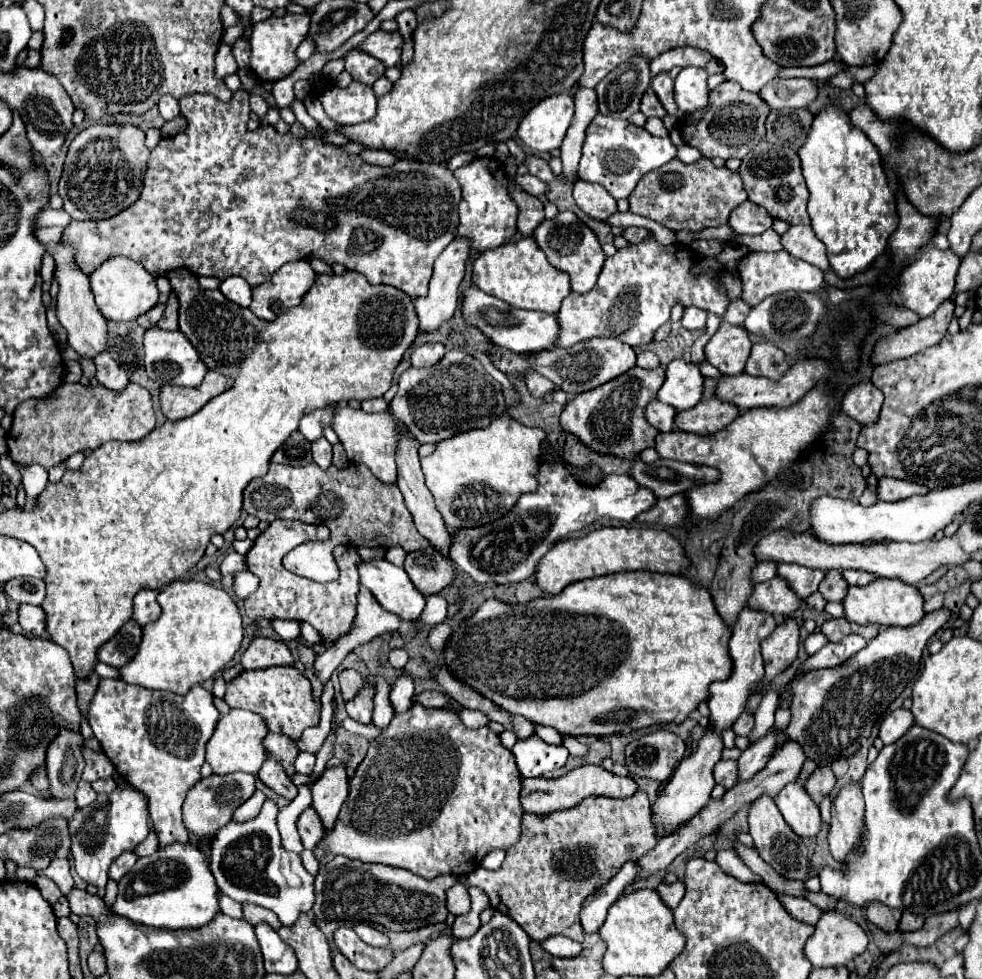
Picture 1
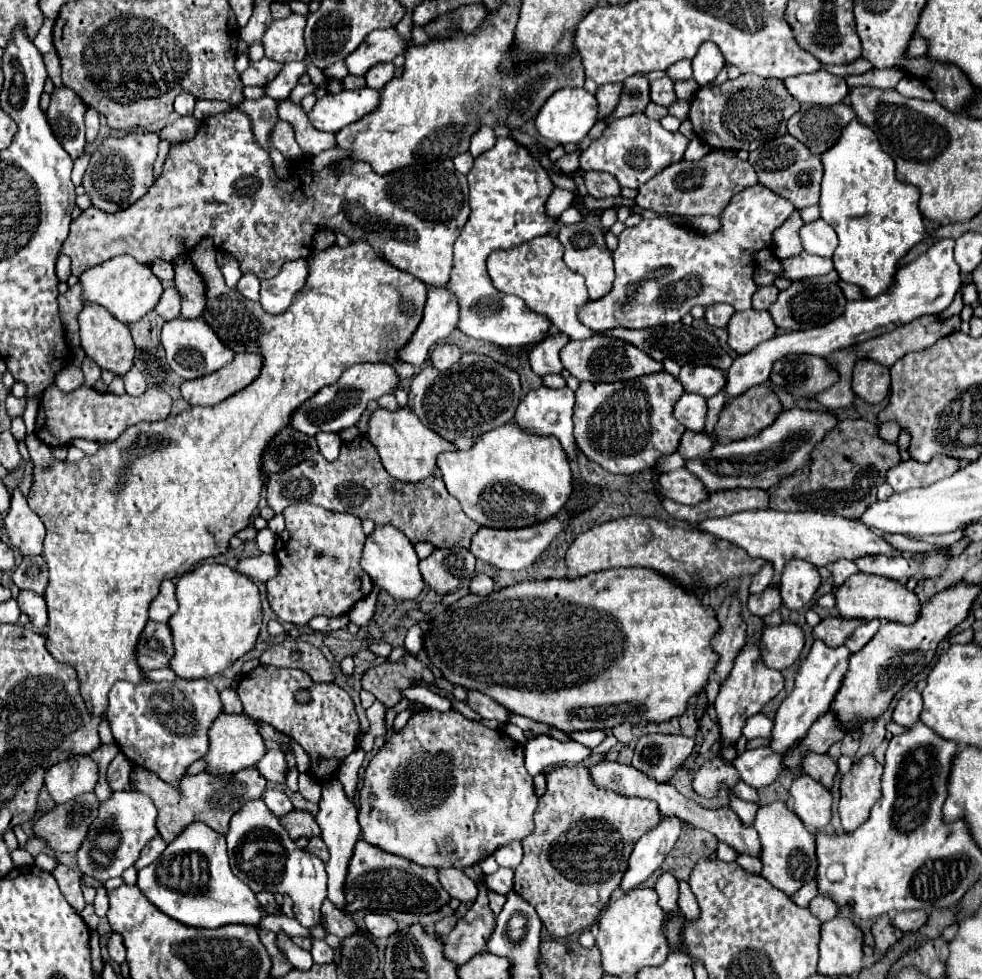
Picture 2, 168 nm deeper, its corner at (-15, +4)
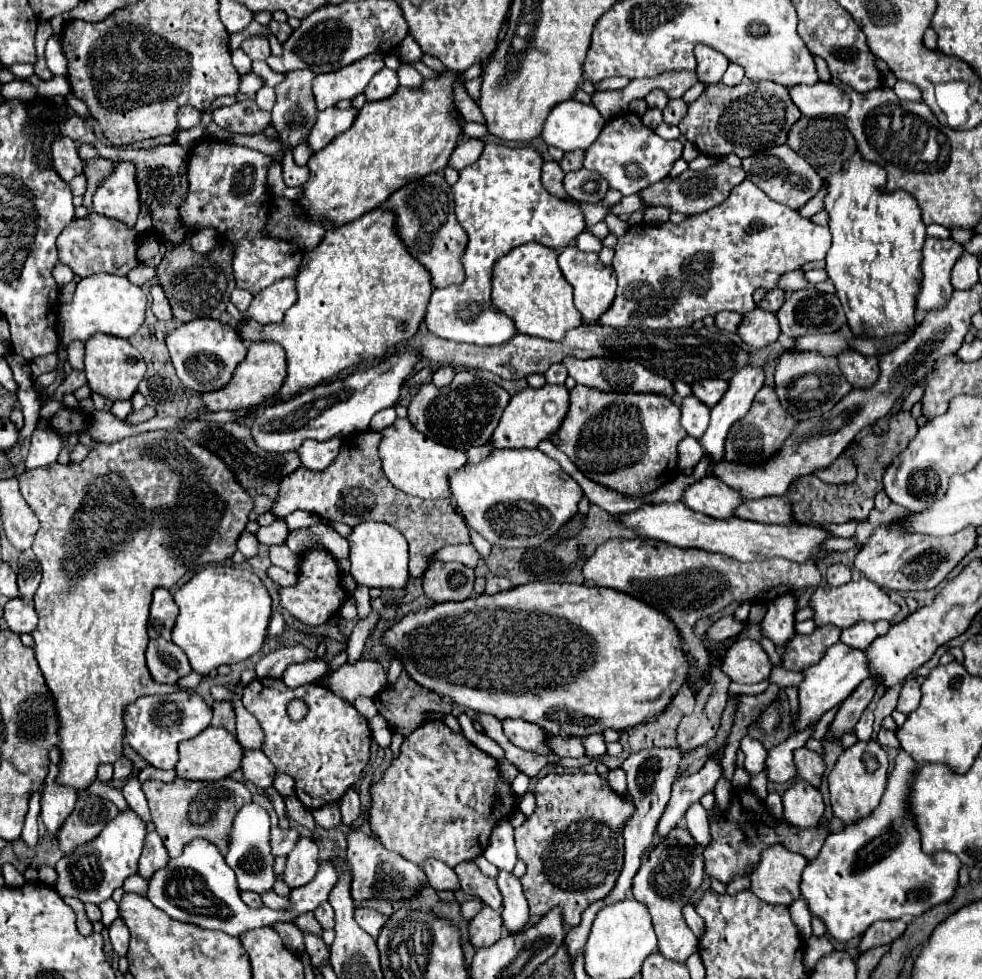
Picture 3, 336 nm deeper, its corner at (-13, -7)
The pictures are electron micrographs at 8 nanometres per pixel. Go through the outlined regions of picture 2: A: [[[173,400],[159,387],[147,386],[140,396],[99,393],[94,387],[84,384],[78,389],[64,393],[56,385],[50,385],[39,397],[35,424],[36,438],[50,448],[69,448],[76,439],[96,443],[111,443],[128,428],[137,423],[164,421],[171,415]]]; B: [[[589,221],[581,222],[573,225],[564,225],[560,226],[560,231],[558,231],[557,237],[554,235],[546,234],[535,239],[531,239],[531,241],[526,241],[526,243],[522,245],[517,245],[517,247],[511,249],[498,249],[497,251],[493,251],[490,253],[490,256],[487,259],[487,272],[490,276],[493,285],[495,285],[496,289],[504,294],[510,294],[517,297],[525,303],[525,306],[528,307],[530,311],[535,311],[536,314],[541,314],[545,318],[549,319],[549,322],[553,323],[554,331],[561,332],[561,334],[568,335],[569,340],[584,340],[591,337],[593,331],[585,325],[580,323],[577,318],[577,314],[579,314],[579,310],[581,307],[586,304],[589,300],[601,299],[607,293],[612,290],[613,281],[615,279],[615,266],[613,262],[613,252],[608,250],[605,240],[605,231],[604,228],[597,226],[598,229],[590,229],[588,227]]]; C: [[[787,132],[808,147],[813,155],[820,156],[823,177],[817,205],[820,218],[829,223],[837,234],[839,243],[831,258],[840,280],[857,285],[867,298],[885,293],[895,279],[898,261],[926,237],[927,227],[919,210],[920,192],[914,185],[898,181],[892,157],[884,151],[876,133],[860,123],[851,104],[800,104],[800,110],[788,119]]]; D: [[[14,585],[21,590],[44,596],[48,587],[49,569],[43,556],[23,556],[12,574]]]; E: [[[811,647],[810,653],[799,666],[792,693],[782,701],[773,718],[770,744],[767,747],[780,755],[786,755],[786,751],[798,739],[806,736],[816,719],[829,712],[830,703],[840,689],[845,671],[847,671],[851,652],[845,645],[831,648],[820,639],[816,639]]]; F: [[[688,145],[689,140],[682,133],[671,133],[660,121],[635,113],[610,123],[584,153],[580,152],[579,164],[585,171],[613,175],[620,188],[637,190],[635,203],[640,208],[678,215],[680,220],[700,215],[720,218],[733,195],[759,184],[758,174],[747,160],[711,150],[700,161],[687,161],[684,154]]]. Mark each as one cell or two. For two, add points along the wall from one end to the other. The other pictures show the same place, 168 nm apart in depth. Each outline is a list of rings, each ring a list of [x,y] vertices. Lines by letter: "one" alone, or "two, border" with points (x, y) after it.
A: one
B: two, border (557, 237), (557, 240), (562, 245), (563, 261), (584, 279), (589, 299)
C: two, border (856, 118), (842, 129), (838, 140), (820, 156)
D: one
E: one
F: two, border (683, 158), (666, 166), (636, 189)

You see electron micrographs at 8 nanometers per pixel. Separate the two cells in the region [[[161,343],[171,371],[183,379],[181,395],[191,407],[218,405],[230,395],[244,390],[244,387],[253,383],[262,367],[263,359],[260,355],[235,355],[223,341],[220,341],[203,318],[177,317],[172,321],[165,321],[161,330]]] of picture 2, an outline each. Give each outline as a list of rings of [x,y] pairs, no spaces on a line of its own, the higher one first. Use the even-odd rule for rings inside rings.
[[[177,317],[172,321],[165,321],[161,330],[161,343],[165,350],[165,359],[172,372],[183,380],[192,380],[212,374],[221,367],[228,366],[235,354],[224,345],[223,341],[209,327],[203,318],[184,319]]]
[[[243,353],[235,355],[233,361],[228,366],[221,367],[220,370],[212,374],[204,375],[198,379],[183,380],[181,384],[181,395],[185,402],[191,407],[213,407],[224,399],[235,394],[237,391],[244,390],[244,387],[253,383],[260,374],[263,359],[257,354]]]

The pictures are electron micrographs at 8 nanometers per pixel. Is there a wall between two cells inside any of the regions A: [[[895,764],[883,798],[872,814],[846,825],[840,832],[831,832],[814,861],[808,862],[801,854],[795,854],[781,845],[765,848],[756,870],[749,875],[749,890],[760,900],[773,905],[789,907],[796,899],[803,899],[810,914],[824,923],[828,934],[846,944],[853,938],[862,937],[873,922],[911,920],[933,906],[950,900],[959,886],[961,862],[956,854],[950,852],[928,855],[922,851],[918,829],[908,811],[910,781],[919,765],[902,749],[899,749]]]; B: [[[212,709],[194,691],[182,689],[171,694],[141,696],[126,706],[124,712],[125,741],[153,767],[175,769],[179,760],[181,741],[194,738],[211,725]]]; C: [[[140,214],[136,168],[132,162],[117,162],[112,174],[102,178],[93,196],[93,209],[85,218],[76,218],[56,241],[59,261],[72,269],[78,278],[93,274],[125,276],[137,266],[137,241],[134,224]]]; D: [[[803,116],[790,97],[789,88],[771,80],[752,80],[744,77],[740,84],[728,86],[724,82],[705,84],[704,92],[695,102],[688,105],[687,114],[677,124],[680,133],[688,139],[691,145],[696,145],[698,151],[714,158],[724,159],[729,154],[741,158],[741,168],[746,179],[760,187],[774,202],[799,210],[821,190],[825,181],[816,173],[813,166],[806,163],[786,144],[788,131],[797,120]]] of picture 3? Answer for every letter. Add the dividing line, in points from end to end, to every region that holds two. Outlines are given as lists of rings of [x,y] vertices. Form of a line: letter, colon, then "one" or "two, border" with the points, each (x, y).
A: two, border (808, 862), (800, 876), (799, 894), (801, 898)
B: one
C: two, border (92, 210), (117, 219), (133, 229)
D: two, border (785, 143), (762, 148), (741, 159)

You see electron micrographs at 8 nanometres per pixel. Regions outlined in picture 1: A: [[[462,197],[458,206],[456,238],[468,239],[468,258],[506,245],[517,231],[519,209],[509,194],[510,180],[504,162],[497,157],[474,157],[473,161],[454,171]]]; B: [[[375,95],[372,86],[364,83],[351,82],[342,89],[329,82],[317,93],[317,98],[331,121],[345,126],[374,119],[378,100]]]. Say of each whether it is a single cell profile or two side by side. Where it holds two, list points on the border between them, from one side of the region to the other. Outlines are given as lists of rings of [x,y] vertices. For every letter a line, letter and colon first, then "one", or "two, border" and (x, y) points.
A: one
B: one

